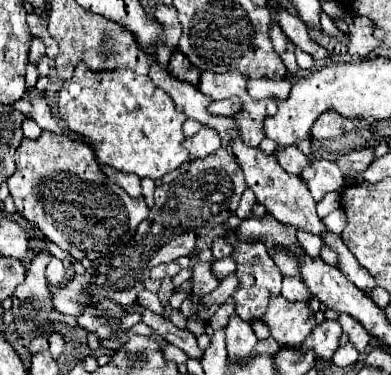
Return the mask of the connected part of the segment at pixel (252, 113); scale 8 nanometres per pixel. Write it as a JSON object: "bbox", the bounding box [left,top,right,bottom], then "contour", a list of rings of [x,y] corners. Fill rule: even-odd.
{"bbox":[233,98,277,146],"contour":[[[247,98],[243,102],[243,110],[239,114],[233,114],[235,122],[239,122],[241,138],[247,142],[247,146],[259,146],[261,140],[265,138],[263,132],[263,122],[265,118],[273,116],[277,110],[275,100],[253,100]]]}

